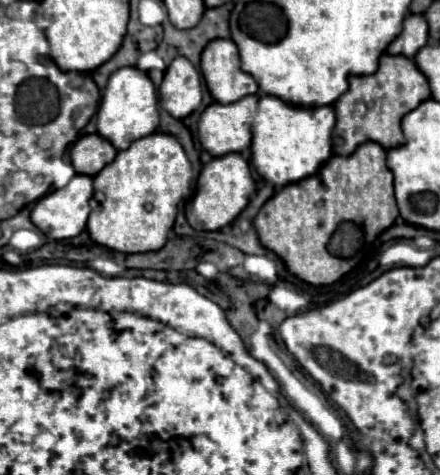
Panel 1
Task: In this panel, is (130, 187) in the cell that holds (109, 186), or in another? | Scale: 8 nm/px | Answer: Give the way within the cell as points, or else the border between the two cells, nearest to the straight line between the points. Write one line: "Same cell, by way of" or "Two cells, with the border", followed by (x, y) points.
Same cell, by way of (118, 194)

